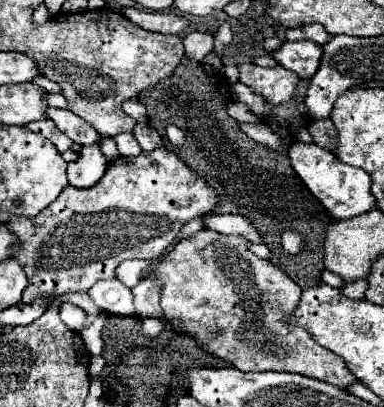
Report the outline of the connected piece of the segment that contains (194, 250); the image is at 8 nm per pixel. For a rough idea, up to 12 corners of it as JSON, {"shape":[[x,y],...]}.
{"shape":[[202,229],[146,273],[162,319],[240,371],[348,391],[288,321],[302,289],[244,237]]}

